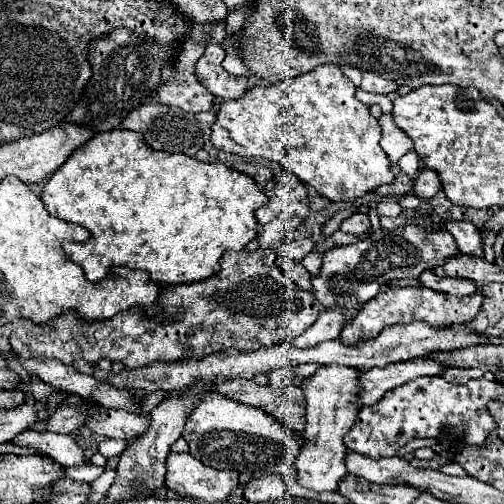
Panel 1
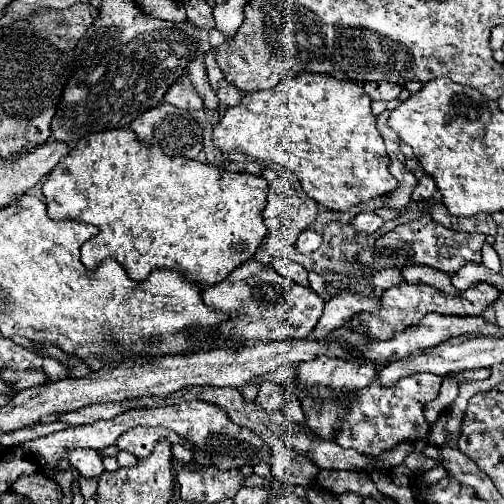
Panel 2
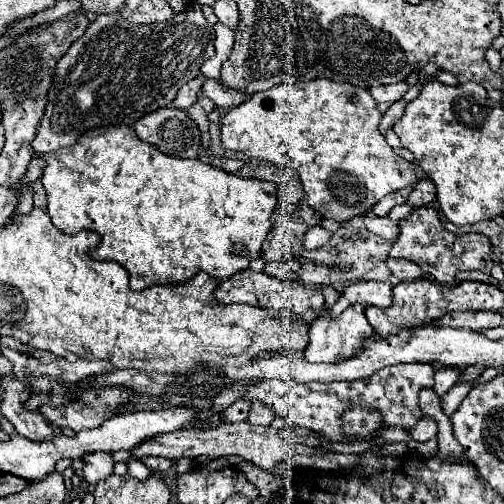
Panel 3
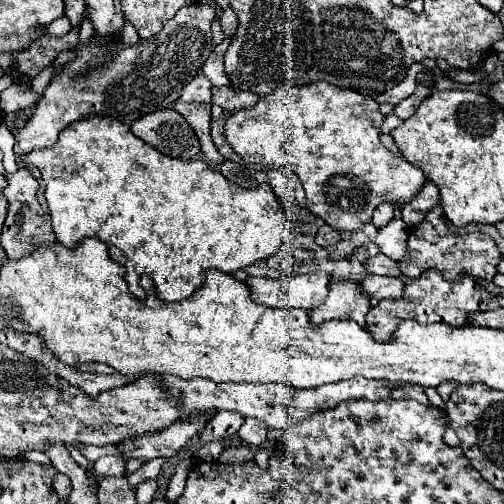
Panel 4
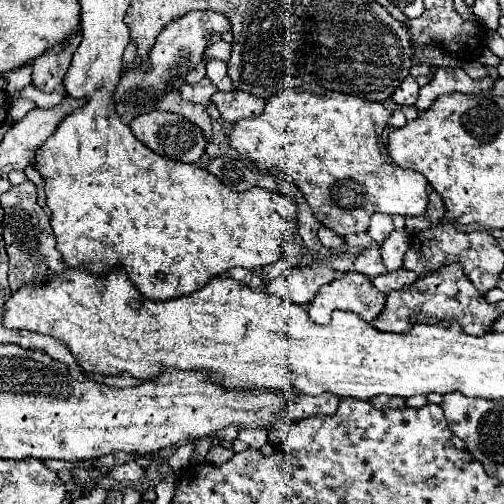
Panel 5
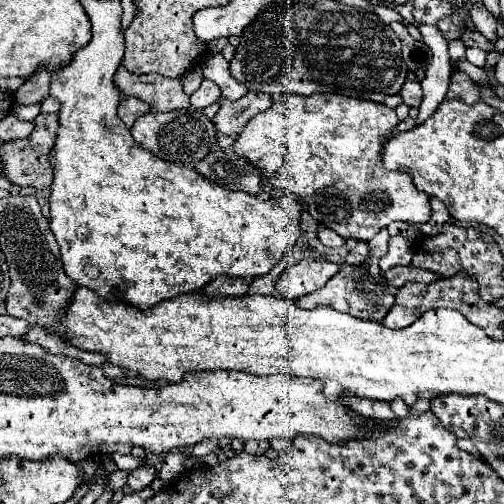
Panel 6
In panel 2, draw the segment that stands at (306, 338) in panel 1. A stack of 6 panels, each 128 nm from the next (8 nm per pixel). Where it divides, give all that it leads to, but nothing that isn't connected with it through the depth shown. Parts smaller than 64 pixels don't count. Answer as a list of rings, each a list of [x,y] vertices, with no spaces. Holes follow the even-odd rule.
[[[342,292],[342,294],[336,294],[334,298],[330,298],[326,302],[326,308],[324,308],[324,314],[322,318],[318,320],[316,328],[312,330],[310,338],[312,340],[324,340],[328,338],[336,328],[344,326],[354,314],[360,314],[360,312],[372,312],[374,308],[380,306],[380,298],[374,294],[374,296],[356,296],[356,294],[350,294],[350,292]]]

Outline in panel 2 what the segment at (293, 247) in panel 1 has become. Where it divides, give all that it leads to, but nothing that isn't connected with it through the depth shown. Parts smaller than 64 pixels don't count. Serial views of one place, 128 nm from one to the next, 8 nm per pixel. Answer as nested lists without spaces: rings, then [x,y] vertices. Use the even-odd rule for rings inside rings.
[[[304,230],[300,236],[298,236],[298,242],[296,242],[296,248],[298,252],[312,252],[316,248],[320,248],[322,244],[322,236],[314,230]]]

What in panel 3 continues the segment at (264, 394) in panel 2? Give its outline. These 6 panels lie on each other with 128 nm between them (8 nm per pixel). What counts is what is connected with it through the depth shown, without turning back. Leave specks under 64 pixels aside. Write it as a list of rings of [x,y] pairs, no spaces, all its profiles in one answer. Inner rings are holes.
[[[254,402],[254,404],[252,404],[252,410],[250,410],[250,414],[248,414],[246,420],[252,422],[252,424],[268,426],[274,418],[276,418],[276,414],[272,412],[272,408],[268,408],[268,406],[262,404],[262,402]]]

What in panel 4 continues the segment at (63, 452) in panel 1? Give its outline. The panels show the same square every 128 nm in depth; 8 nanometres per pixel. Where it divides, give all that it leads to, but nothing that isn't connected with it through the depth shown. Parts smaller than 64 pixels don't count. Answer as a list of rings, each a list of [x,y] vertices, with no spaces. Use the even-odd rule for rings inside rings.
[[[102,456],[94,462],[94,472],[98,478],[104,476],[122,476],[124,474],[124,458],[118,456]]]

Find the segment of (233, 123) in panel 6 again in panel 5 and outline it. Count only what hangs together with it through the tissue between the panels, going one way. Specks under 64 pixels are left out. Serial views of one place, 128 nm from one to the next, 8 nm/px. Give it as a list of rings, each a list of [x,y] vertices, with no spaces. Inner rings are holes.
[[[230,90],[230,92],[214,92],[212,102],[218,106],[222,118],[226,122],[234,122],[240,118],[256,118],[262,114],[266,100],[252,96],[248,92]]]

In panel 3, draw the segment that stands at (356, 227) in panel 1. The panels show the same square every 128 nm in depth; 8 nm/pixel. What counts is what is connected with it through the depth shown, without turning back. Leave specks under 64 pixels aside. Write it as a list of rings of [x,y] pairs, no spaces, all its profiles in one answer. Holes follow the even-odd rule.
[[[364,216],[364,226],[370,232],[374,232],[378,236],[384,236],[388,240],[396,240],[398,230],[400,230],[398,224],[394,220],[390,220],[388,216],[384,216],[384,218],[380,218],[380,216]]]

